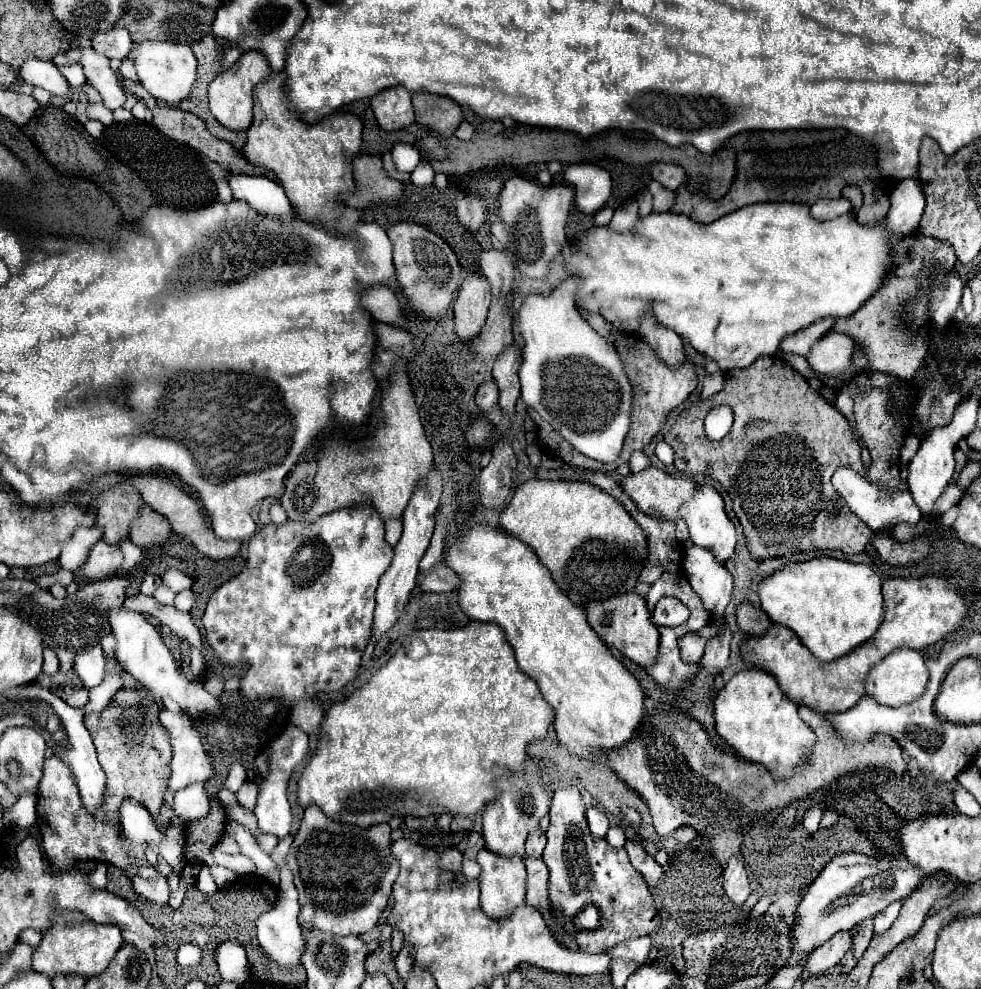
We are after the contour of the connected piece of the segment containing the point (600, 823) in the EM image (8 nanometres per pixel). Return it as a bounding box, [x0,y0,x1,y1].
[585,806,609,838]

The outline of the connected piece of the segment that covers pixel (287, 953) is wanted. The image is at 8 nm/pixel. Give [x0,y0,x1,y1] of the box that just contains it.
[257,836,305,968]

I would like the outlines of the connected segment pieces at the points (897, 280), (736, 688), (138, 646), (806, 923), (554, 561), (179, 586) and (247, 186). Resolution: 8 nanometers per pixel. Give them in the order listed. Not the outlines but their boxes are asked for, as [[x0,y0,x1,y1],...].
[[833,234,955,380],[715,668,815,780],[109,608,219,718],[791,852,927,954],[499,480,647,606],[163,570,193,592],[229,172,293,216]]

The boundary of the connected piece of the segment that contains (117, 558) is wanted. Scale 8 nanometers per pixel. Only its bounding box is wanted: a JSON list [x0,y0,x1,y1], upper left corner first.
[79,540,123,580]

